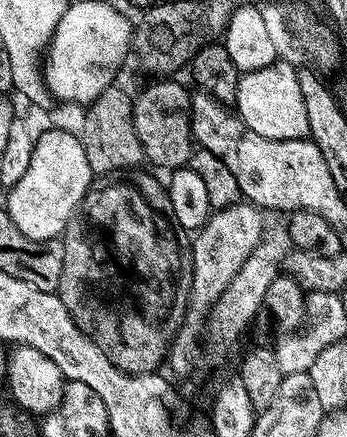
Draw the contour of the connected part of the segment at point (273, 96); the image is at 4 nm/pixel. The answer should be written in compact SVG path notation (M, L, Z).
M283 58L261 70L242 73L236 103L237 115L243 119L245 126L249 126L249 130L261 134L261 138L302 140L310 133L309 114L296 65L286 64Z

